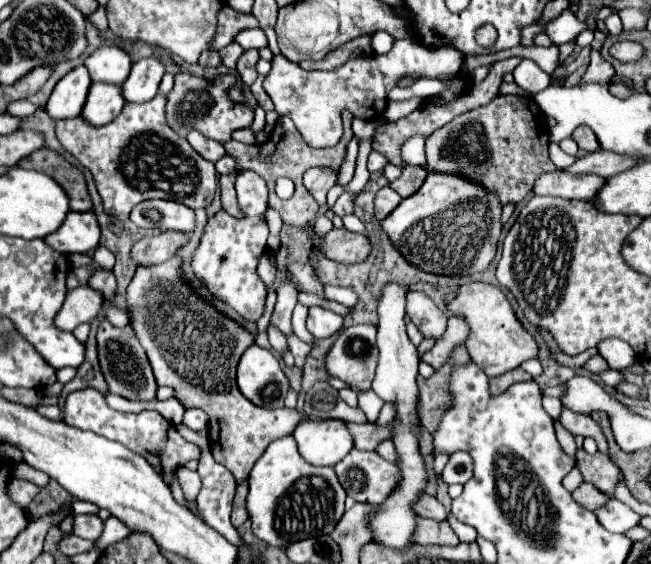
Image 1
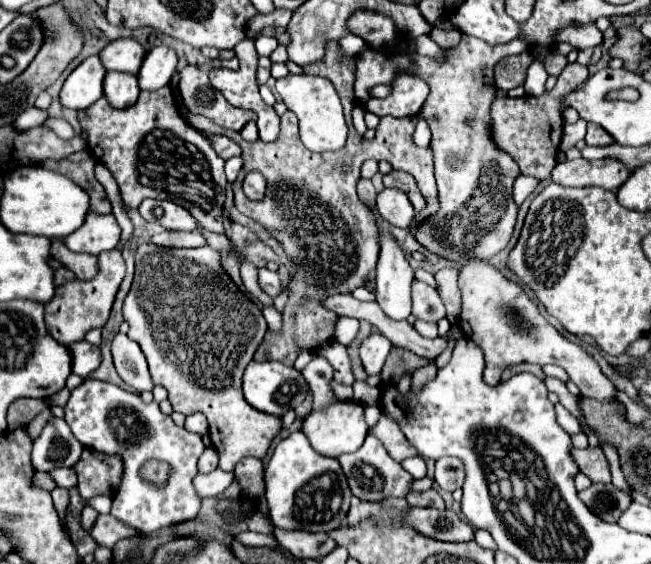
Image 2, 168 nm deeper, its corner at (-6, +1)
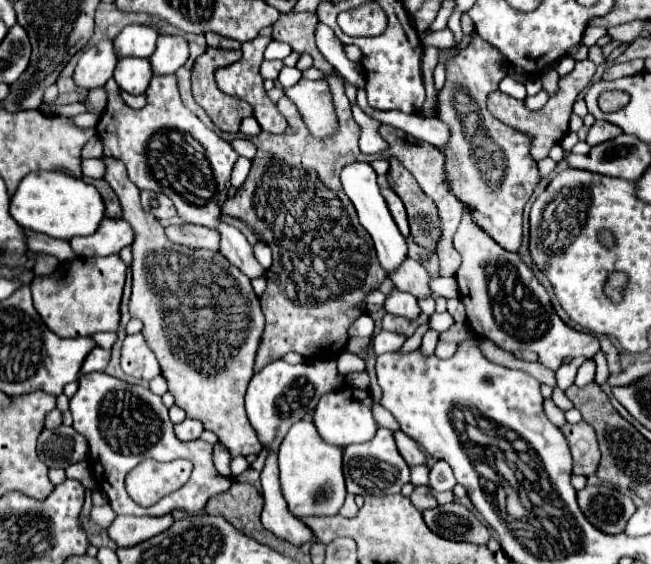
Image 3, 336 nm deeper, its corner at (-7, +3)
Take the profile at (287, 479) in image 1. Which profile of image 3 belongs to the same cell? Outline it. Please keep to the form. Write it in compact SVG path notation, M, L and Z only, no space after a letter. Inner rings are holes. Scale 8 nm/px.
M298 421L284 437L278 453L280 485L288 509L296 517L308 515L336 515L344 503L346 487L342 475L342 447L326 443L316 425L310 421Z

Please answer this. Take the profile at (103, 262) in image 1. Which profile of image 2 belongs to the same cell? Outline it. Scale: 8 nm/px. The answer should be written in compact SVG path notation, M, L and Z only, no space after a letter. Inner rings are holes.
M119 249L103 251L99 255L99 275L91 281L75 281L65 283L63 287L57 287L55 299L45 305L45 323L49 329L49 335L55 337L61 345L81 341L87 331L101 329L107 323L115 293L125 277L125 261L121 257Z

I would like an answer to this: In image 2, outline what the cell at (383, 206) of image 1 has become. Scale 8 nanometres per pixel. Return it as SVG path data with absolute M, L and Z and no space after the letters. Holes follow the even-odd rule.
M383 189L377 195L377 211L385 221L403 229L407 229L415 217L411 201L399 189Z

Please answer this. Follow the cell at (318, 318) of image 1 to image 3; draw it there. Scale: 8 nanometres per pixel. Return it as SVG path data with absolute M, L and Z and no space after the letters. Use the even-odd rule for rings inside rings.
M370 315L358 317L350 327L350 337L372 337L374 333L374 319Z

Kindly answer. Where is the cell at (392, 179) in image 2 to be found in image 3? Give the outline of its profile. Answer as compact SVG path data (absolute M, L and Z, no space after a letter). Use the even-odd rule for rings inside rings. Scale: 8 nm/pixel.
M390 157L388 161L388 183L406 207L412 239L428 253L436 253L436 243L442 237L442 227L434 201L420 189L418 181L410 175L408 169L404 169L404 165L396 157Z

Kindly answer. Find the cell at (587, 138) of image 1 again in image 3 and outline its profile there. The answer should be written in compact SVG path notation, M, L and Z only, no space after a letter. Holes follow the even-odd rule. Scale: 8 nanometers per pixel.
M596 121L596 123L590 127L590 131L588 131L586 143L588 143L590 147L594 147L594 145L598 145L598 143L604 143L604 141L610 141L610 139L618 137L620 133L622 133L622 131L620 131L616 125L612 125L612 123L608 123L608 121Z

